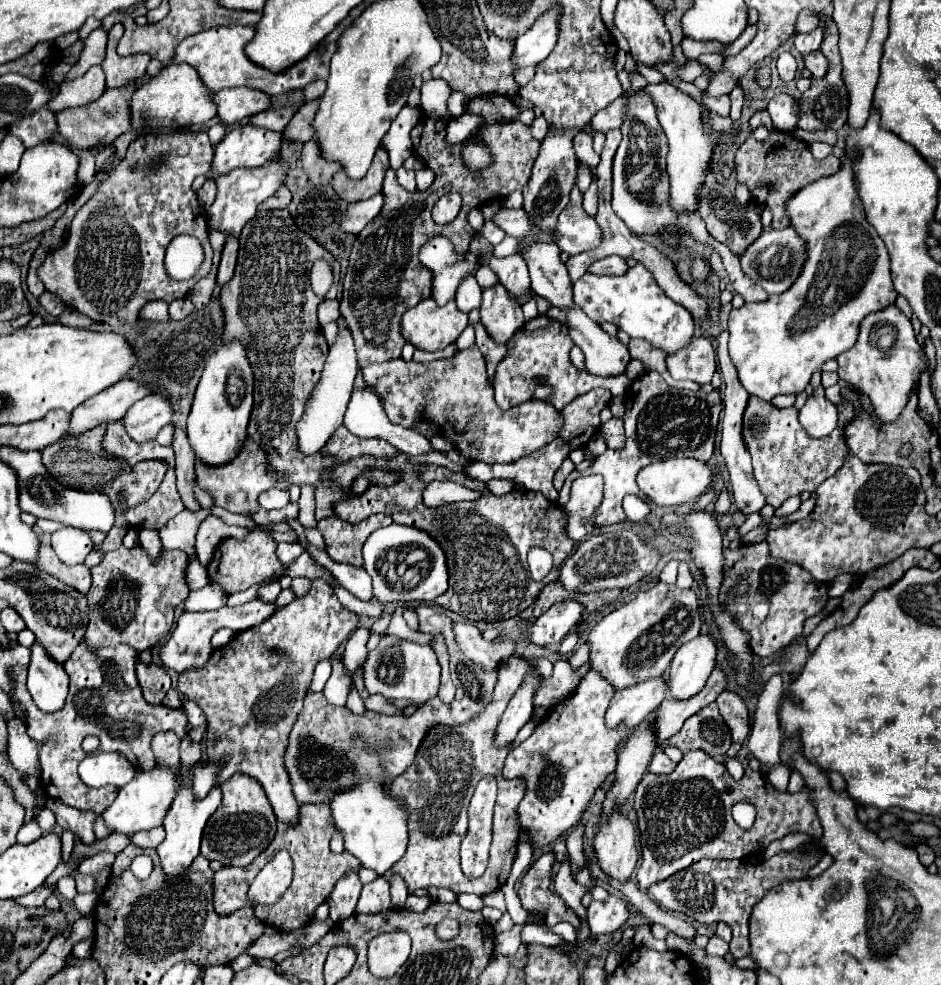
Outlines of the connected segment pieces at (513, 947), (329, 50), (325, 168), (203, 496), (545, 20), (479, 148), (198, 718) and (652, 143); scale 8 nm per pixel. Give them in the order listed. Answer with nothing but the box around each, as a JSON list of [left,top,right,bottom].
[[495,924,523,956],[174,26,334,94],[302,142,340,186],[192,481,214,509],[512,6,560,68],[462,134,490,170],[182,700,206,728],[612,90,770,302]]

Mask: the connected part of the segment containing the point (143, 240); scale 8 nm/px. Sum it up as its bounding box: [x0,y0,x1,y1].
[38,132,214,324]

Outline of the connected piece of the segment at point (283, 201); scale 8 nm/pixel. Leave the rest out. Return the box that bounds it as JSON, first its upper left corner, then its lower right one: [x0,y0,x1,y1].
[260,184,292,210]

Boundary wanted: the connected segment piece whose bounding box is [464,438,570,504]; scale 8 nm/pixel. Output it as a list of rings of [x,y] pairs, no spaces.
[[[552,440],[550,444],[542,446],[540,450],[532,452],[530,456],[522,458],[520,462],[512,462],[512,464],[494,464],[494,466],[488,466],[488,464],[482,464],[482,462],[468,462],[464,466],[464,474],[474,478],[474,480],[480,480],[480,482],[490,482],[492,478],[508,478],[508,480],[514,480],[516,484],[522,484],[524,488],[528,490],[536,490],[536,492],[542,492],[544,496],[548,496],[548,500],[554,500],[554,504],[558,502],[558,492],[554,490],[552,486],[552,478],[556,474],[556,470],[560,468],[560,464],[564,462],[566,454],[570,452],[568,444],[564,444],[562,440]]]

